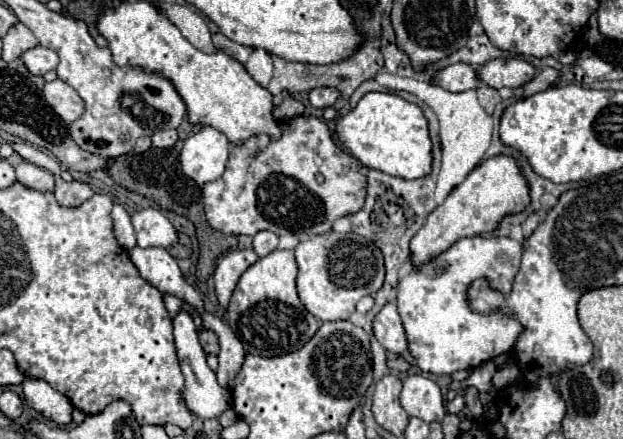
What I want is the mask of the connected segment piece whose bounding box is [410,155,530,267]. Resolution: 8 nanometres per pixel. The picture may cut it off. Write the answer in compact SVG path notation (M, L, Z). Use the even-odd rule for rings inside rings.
M496 155L480 163L462 183L456 187L446 201L436 207L424 227L412 237L410 249L412 249L412 263L420 267L422 263L430 261L438 253L446 251L454 241L462 237L474 237L474 235L484 235L492 233L498 229L500 221L506 215L512 213L522 213L530 205L530 189L528 181L522 175L518 163L514 157L508 155Z

